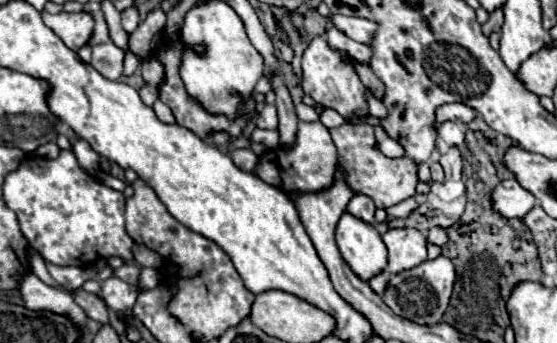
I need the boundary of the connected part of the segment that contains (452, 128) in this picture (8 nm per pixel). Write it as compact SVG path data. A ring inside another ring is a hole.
M446 121L440 129L438 129L438 137L446 143L446 145L462 145L464 143L464 131L458 123Z

